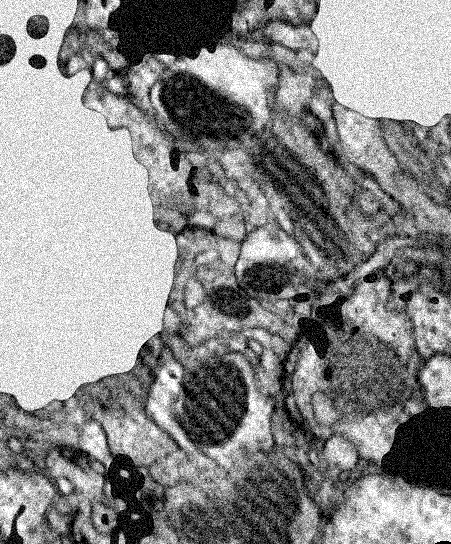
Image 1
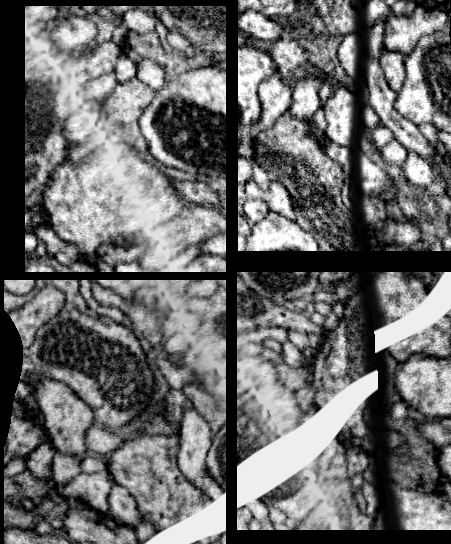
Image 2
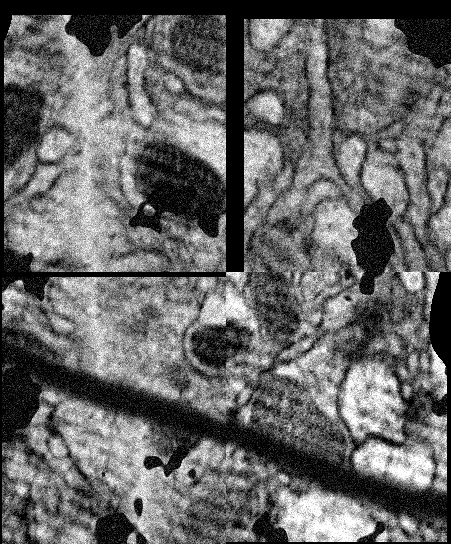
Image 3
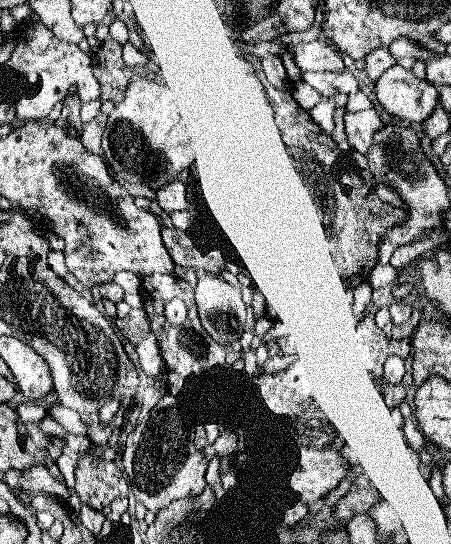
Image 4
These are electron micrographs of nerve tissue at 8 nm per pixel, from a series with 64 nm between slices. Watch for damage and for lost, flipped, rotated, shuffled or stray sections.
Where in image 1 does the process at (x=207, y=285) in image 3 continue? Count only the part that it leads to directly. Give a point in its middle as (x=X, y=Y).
(x=260, y=214)

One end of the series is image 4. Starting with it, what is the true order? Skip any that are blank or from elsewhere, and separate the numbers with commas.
4, 1, 2, 3

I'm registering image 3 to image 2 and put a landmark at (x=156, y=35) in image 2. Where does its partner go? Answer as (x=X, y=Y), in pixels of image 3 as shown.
(x=154, y=74)

